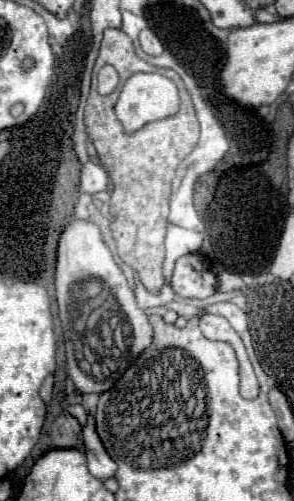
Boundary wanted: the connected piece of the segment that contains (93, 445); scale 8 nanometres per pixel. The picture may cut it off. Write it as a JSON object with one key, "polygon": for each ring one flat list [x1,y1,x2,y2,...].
{"polygon":[[89,417,87,427,83,427,83,441,85,441,85,455,89,463,89,473,101,481,109,479,117,471,117,463,107,455,105,447,101,445,95,433,95,419]]}

